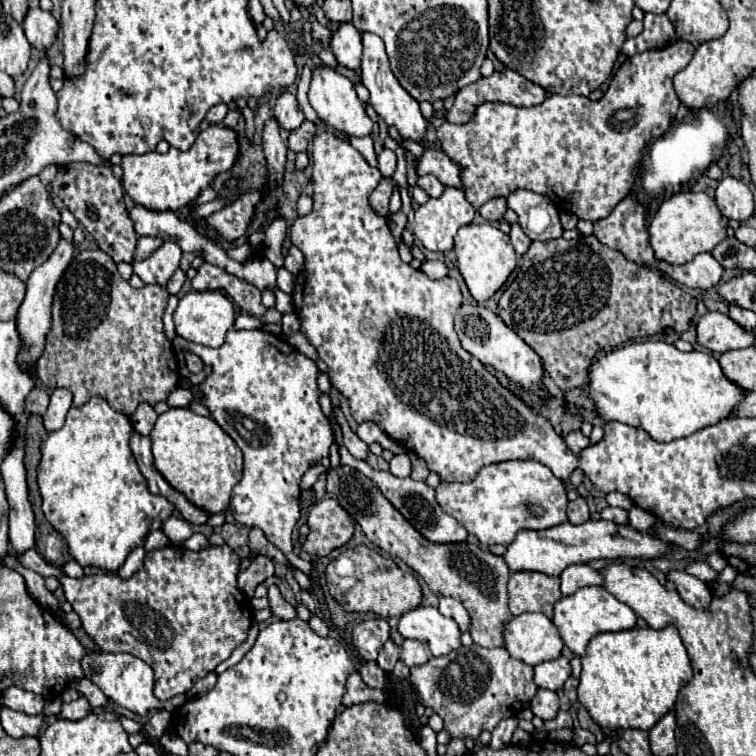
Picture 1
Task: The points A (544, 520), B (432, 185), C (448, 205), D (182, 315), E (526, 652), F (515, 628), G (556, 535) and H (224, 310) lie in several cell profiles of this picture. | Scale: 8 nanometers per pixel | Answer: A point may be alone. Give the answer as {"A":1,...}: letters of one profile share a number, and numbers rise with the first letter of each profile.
{"A":1,"B":2,"C":3,"D":4,"E":5,"F":5,"G":6,"H":4}

